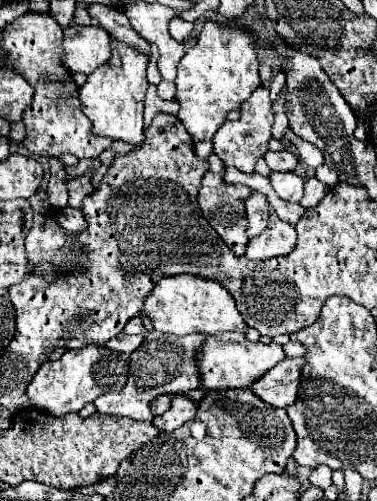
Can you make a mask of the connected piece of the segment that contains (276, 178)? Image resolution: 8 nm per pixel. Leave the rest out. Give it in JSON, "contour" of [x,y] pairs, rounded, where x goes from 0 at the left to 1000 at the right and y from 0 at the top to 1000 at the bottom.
{"contour":[[[724,343],[719,347],[719,371],[740,387],[740,395],[767,403],[793,403],[804,391],[804,355],[793,355],[782,343]]]}

